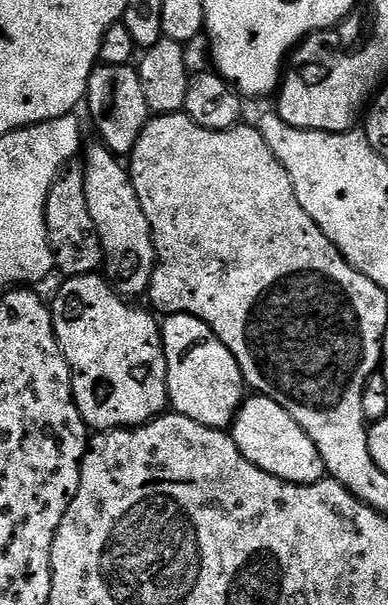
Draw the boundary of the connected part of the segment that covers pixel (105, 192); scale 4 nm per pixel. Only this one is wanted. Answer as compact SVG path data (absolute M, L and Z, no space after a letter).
M94 142L88 148L89 145L83 152L87 210L91 210L91 222L95 222L95 230L101 239L103 275L121 296L144 297L149 291L153 268L157 265L147 214L143 214L143 206L139 206L135 186L122 157L100 142Z

